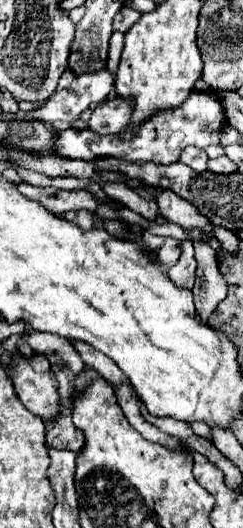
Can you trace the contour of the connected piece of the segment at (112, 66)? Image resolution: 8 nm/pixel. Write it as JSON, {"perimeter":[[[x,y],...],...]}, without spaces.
{"perimeter":[[[114,31],[112,33],[112,39],[110,39],[110,57],[108,57],[108,69],[112,73],[117,73],[122,45],[124,45],[124,35],[118,33],[118,31]]]}

